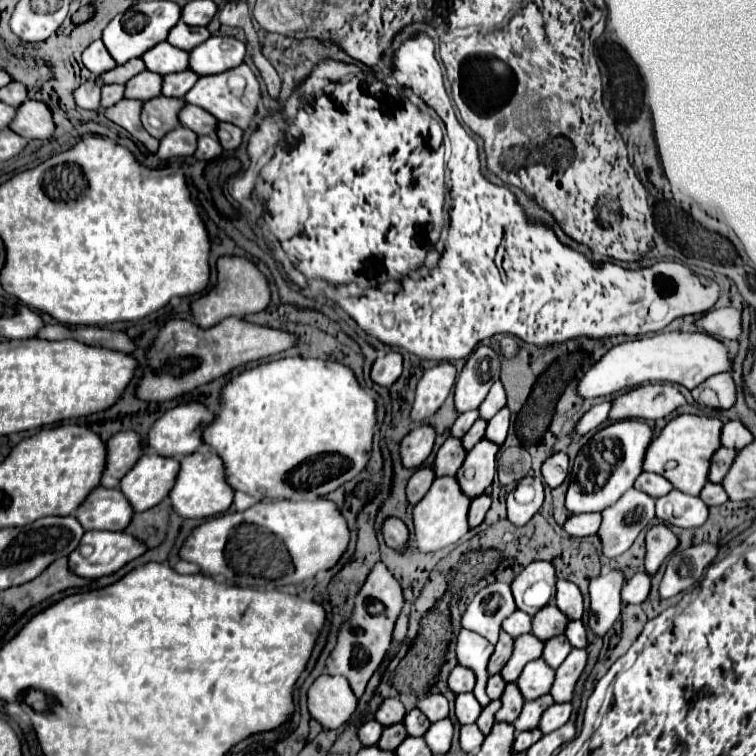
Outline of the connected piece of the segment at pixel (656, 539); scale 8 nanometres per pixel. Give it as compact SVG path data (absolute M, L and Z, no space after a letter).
M666 524L652 526L646 536L646 558L644 558L646 572L654 574L664 562L664 558L672 550L676 550L676 546L678 546L678 538Z

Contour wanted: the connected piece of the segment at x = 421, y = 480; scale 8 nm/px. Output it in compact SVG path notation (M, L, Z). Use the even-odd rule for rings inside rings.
M418 468L418 470L412 474L412 478L408 480L408 486L406 486L408 504L412 504L412 506L418 504L418 502L424 498L424 494L428 492L432 480L434 480L432 468Z

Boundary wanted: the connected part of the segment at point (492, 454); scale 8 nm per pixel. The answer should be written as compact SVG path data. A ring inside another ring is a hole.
M480 440L466 454L464 464L456 474L456 478L458 478L460 490L468 498L478 498L490 488L496 474L496 454L498 454L498 446L488 440Z

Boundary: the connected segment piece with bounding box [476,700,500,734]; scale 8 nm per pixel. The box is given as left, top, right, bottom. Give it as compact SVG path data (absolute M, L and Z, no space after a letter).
M492 700L492 702L480 712L480 718L476 720L476 724L478 724L478 728L480 728L484 734L490 732L492 724L494 724L494 714L496 714L498 708L500 708L500 700Z

